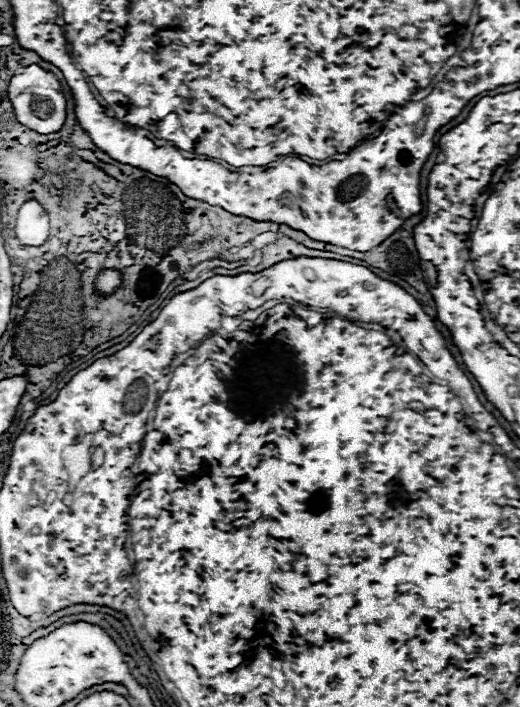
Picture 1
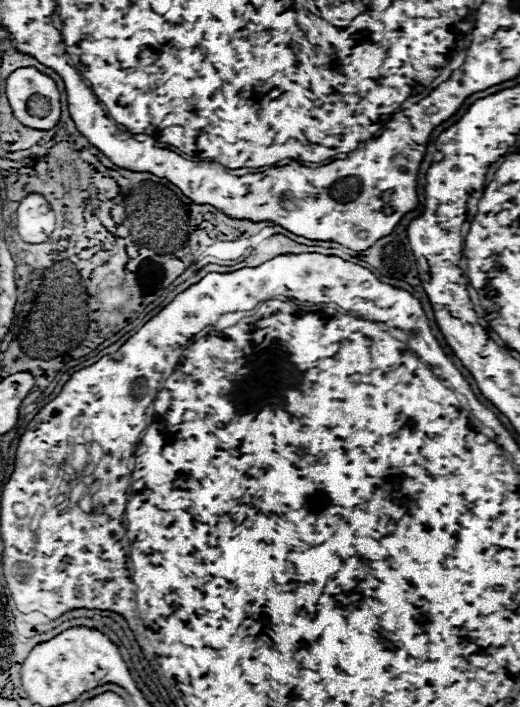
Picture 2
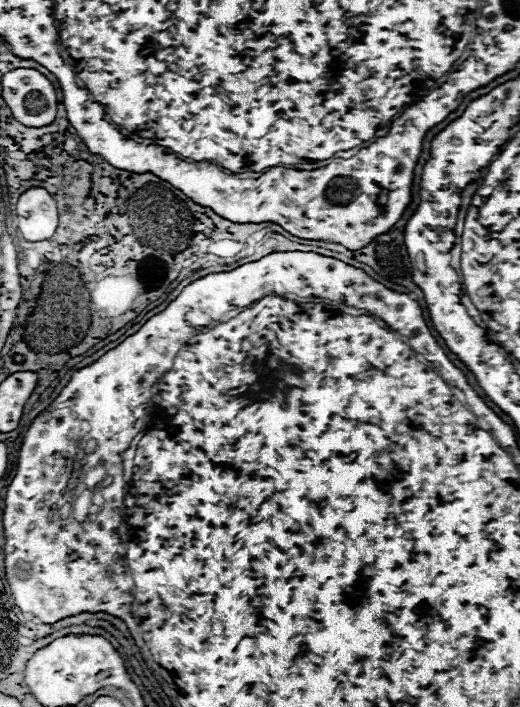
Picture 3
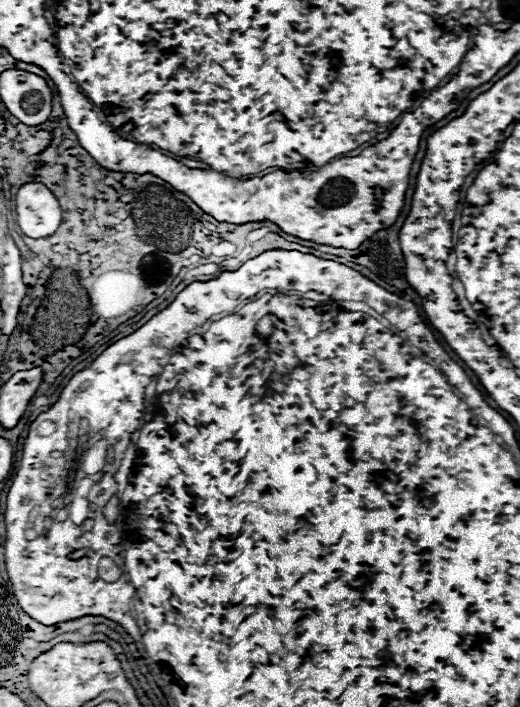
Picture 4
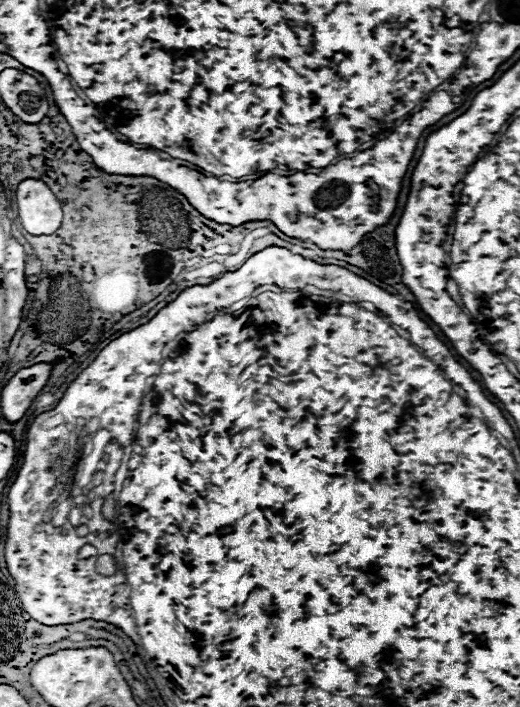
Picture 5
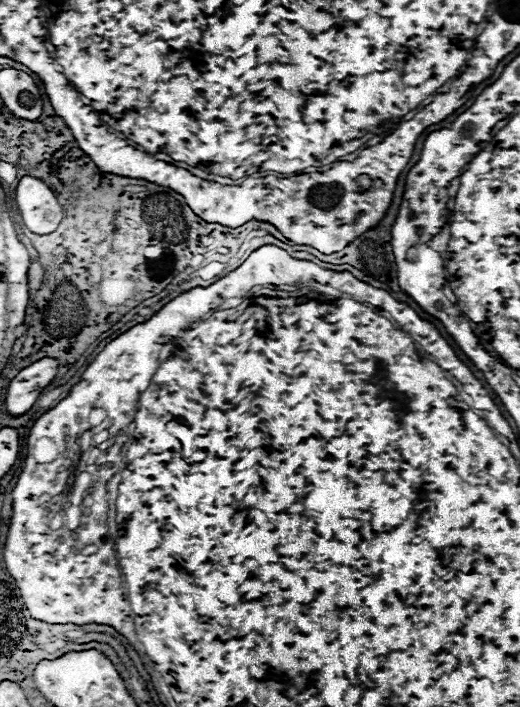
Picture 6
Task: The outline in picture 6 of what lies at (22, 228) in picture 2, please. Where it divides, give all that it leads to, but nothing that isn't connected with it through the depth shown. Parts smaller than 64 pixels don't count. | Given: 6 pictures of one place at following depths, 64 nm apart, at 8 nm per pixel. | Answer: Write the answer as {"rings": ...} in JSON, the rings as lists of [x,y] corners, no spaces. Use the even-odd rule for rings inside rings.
{"rings":[[[24,176],[16,188],[16,204],[26,228],[34,234],[50,234],[62,220],[62,208],[54,192],[38,178]]]}

